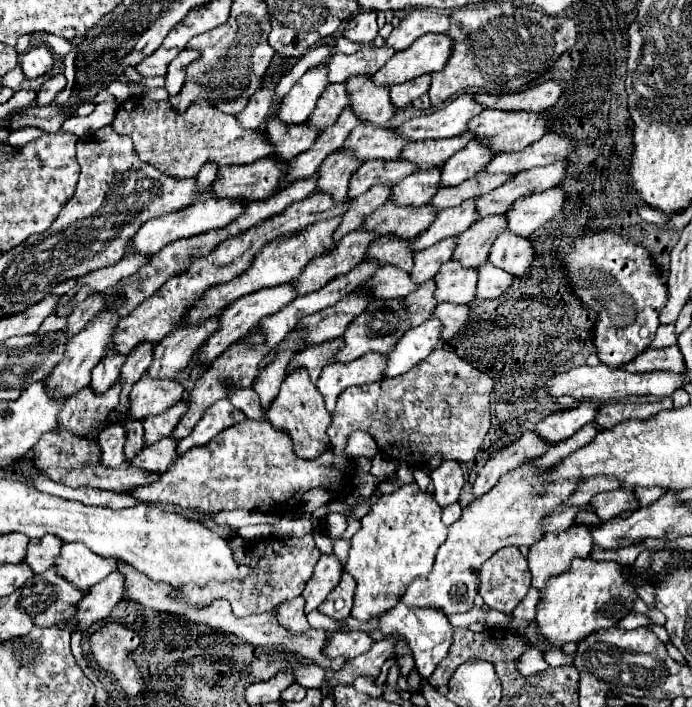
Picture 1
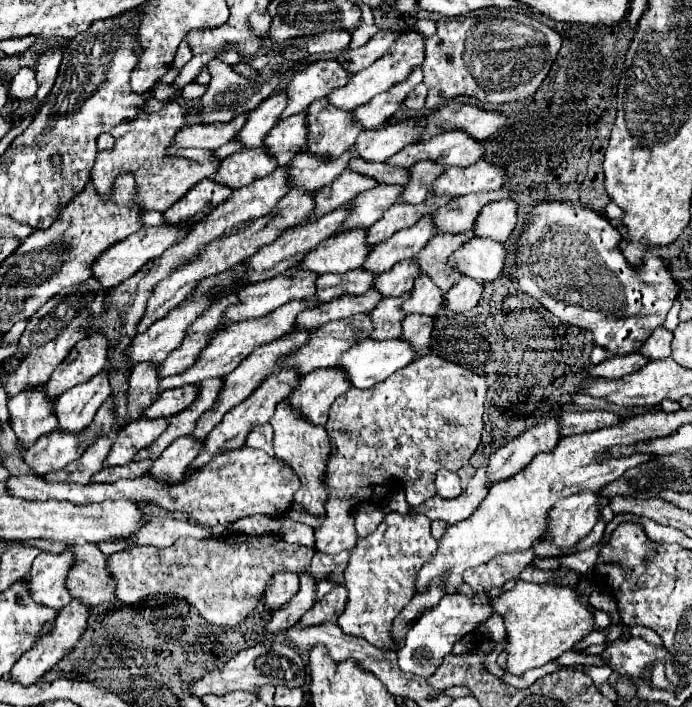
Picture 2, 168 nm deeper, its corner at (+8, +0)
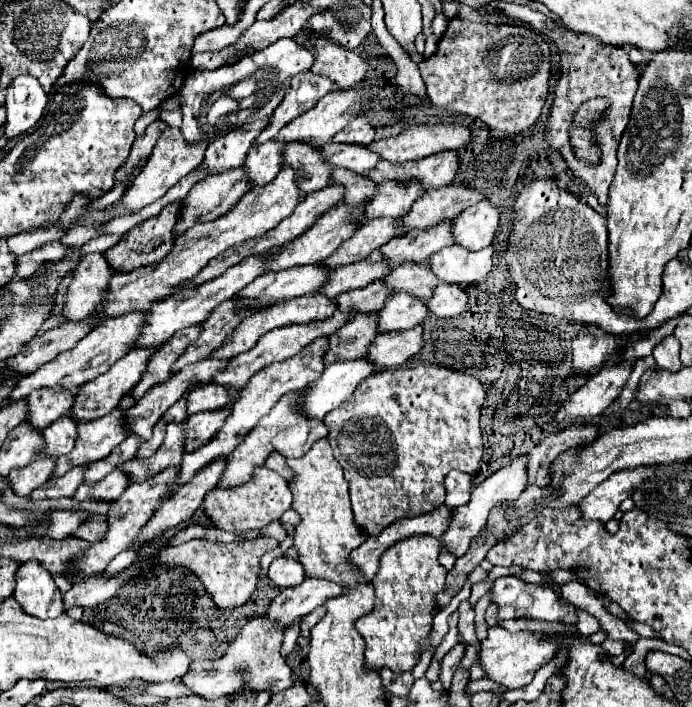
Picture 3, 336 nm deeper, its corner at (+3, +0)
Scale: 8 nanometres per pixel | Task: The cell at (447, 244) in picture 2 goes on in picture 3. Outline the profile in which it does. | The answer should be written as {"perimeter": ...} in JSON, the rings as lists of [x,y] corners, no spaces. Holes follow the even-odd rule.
{"perimeter":[[[403,264],[385,278],[385,284],[391,294],[405,290],[415,298],[425,300],[427,294],[431,294],[431,288],[437,284],[437,278],[425,264]]]}

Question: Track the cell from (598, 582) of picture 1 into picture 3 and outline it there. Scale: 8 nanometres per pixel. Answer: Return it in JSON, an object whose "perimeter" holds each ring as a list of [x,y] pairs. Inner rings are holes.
{"perimeter":[[[499,626],[489,628],[487,638],[481,642],[481,652],[479,652],[479,664],[485,672],[485,678],[501,684],[507,690],[523,688],[527,686],[535,672],[545,666],[553,654],[557,652],[557,642],[541,636],[533,636],[533,632],[507,632]]]}

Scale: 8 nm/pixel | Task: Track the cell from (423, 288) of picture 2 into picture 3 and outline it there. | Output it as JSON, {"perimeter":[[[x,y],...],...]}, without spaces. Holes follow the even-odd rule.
{"perimeter":[[[399,292],[385,302],[385,306],[379,310],[379,322],[377,332],[393,332],[393,330],[409,330],[419,326],[427,316],[427,306],[423,300],[413,298],[411,294]]]}

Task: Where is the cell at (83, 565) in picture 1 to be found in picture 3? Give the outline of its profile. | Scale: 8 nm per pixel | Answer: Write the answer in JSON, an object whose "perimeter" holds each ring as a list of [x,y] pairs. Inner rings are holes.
{"perimeter":[[[23,562],[17,570],[13,598],[35,618],[57,618],[63,614],[61,592],[51,574],[39,562]]]}

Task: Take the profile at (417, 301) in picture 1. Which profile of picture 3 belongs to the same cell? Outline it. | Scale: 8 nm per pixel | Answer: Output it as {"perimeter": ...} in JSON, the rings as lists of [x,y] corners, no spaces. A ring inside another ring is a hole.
{"perimeter":[[[355,314],[343,328],[329,336],[329,350],[325,352],[325,362],[333,364],[339,360],[363,358],[367,346],[377,336],[377,314],[365,316]]]}

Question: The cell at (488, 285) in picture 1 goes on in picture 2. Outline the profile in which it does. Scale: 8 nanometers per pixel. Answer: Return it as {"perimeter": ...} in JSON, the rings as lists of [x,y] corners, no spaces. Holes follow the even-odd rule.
{"perimeter":[[[462,276],[456,286],[446,294],[446,308],[452,312],[468,312],[478,306],[484,284],[476,282],[468,276]]]}

